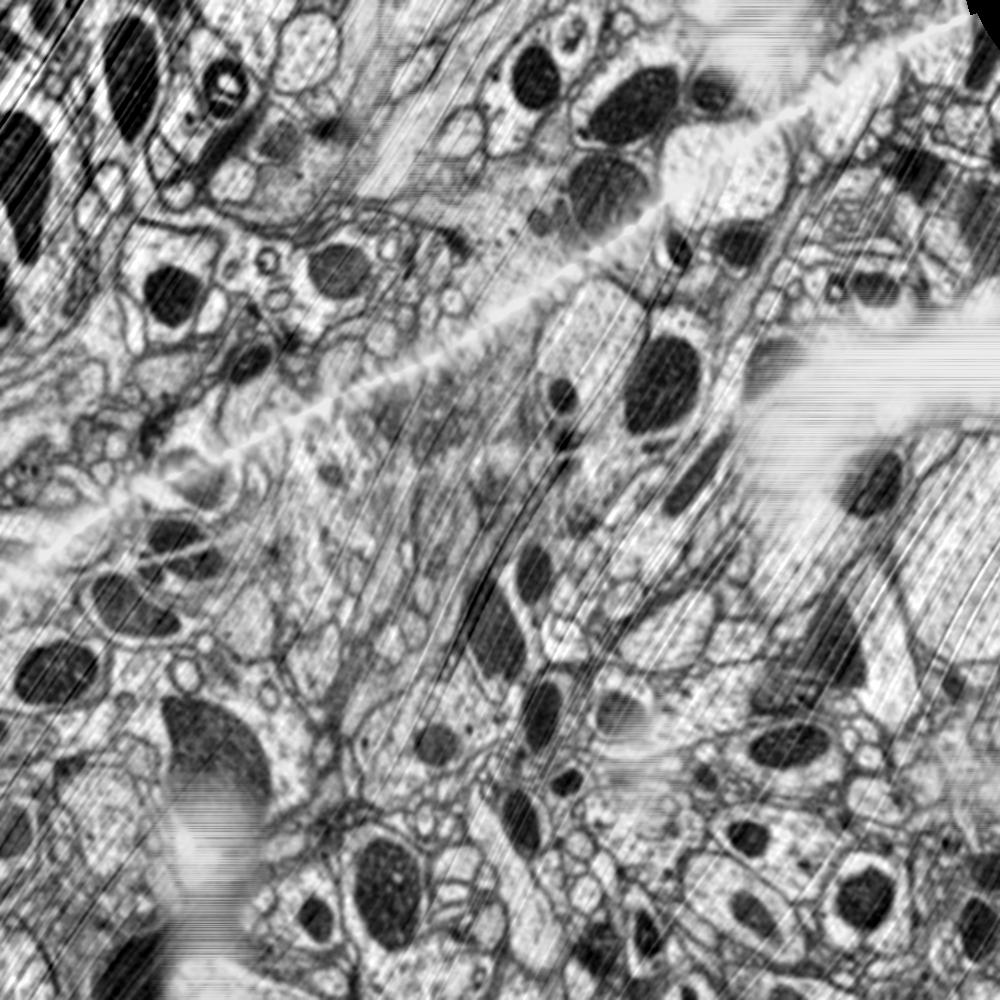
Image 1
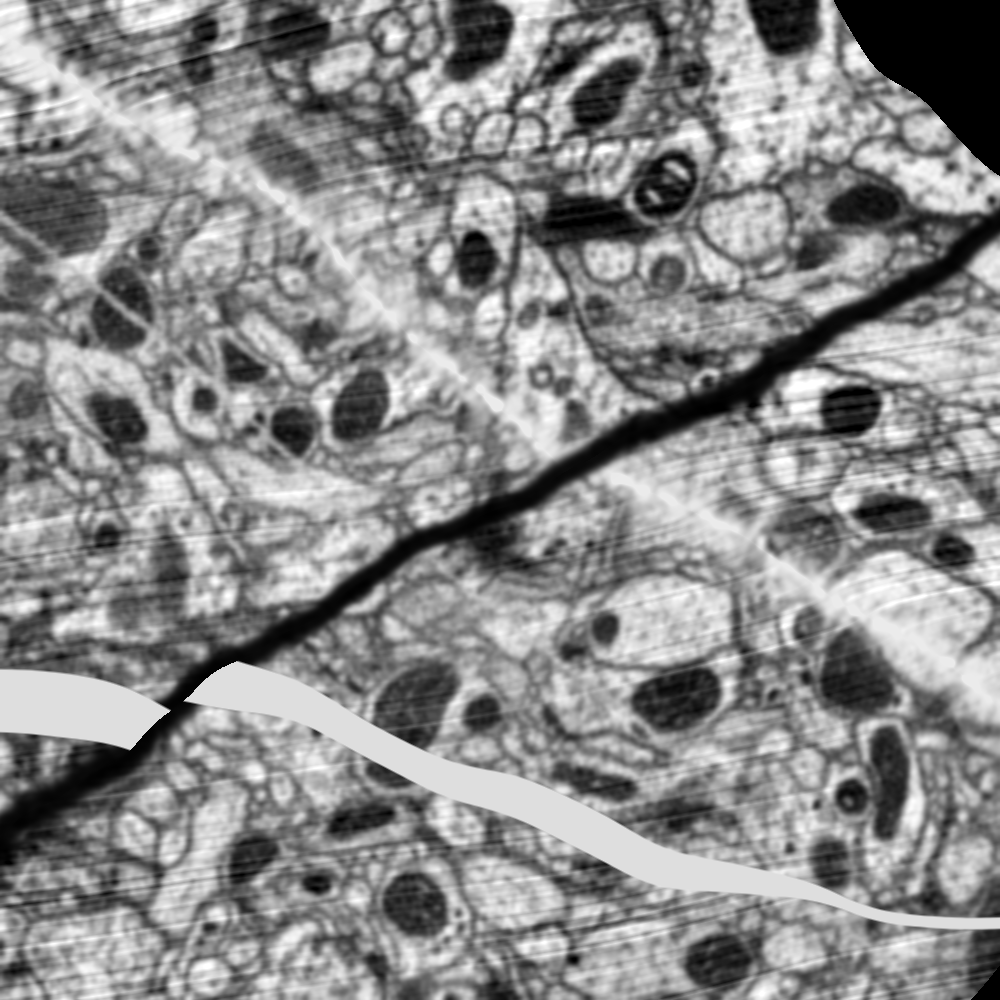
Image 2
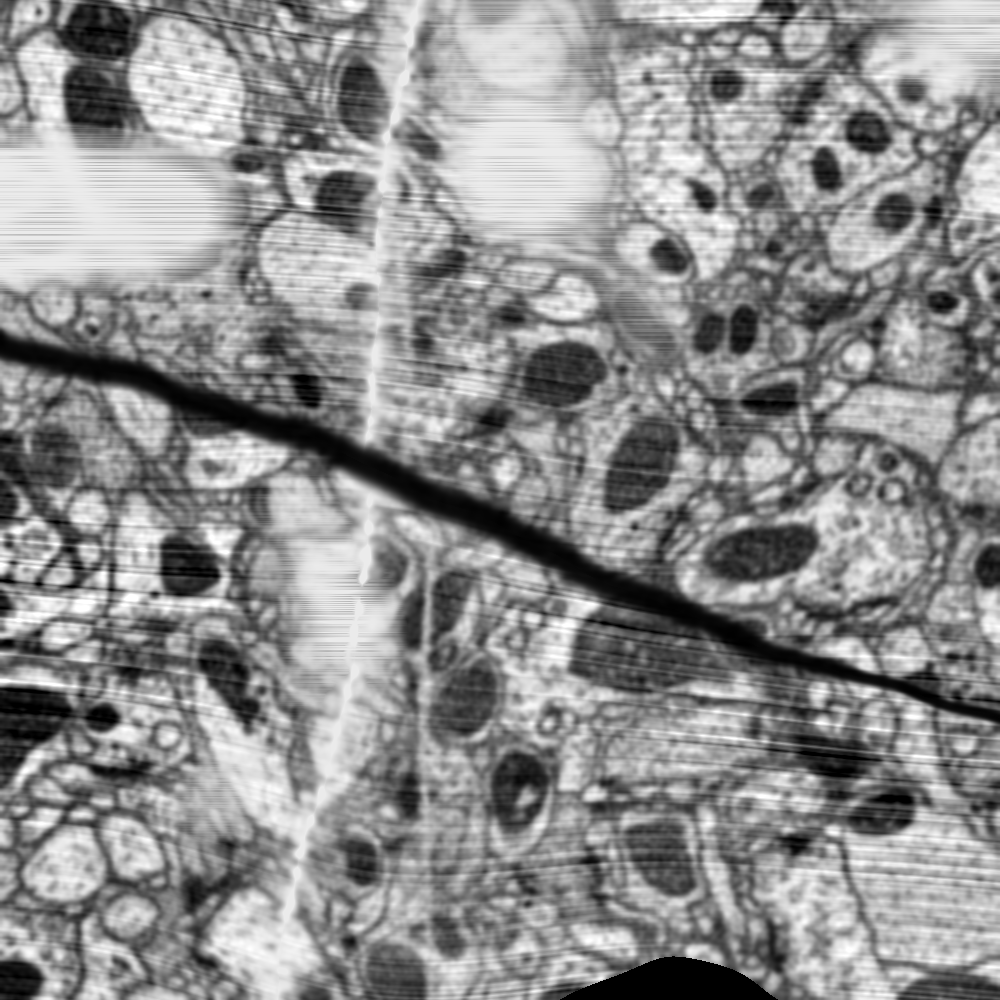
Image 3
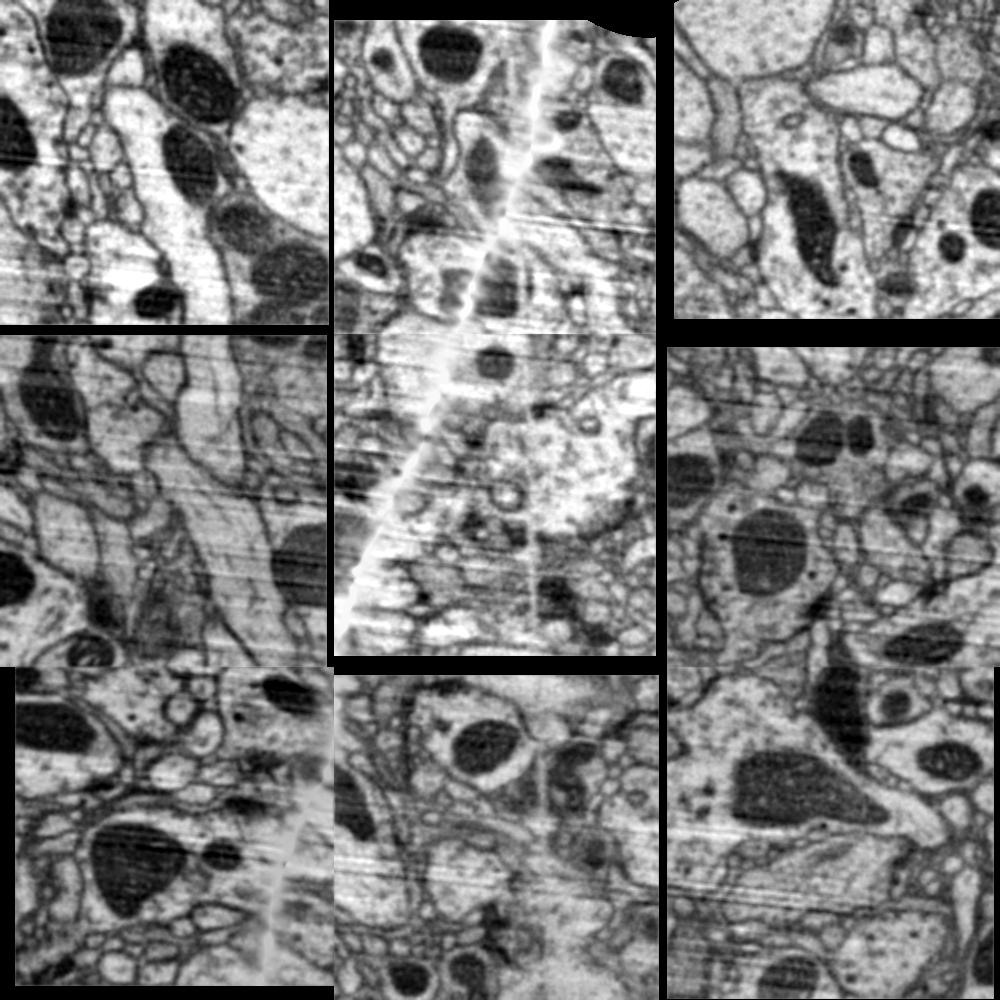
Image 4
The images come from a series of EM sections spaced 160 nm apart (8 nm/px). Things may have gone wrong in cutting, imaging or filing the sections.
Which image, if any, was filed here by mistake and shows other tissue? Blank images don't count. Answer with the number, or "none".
none

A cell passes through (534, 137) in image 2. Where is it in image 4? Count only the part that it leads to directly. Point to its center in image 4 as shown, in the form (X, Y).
(166, 774)

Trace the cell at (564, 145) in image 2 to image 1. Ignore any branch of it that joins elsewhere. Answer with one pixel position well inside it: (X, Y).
(164, 165)

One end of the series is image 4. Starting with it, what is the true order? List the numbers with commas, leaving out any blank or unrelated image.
4, 3, 1, 2

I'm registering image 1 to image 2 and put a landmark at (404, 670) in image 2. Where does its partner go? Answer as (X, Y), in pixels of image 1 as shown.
(468, 604)

